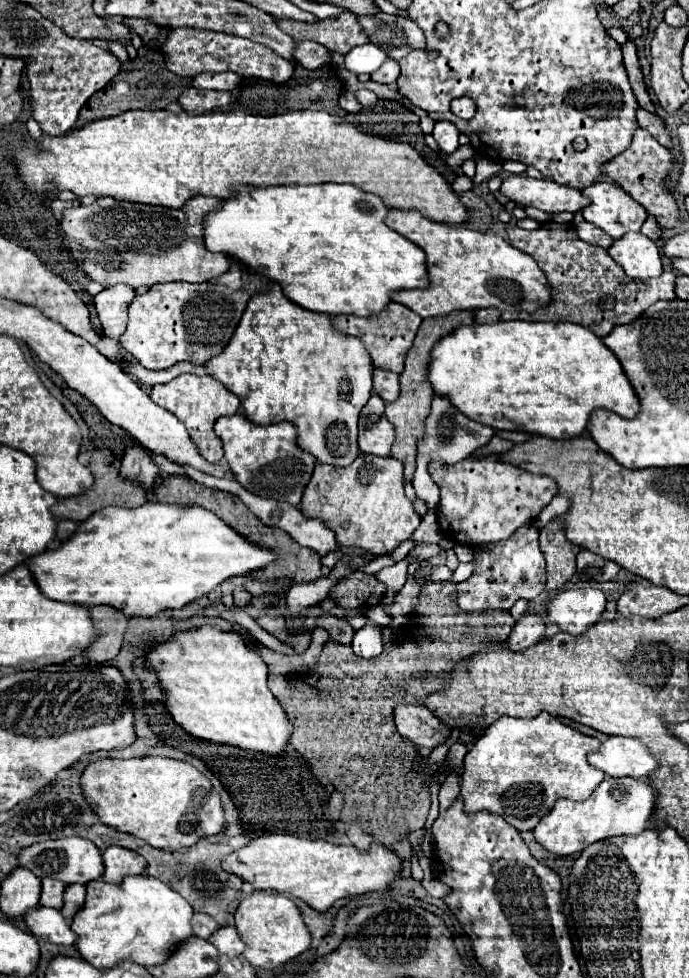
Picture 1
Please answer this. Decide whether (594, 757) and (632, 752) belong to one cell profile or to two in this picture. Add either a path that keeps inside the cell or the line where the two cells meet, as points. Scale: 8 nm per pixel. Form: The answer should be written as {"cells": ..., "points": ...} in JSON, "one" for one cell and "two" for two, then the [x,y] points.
{"cells":"one","points":[[613,759]]}

